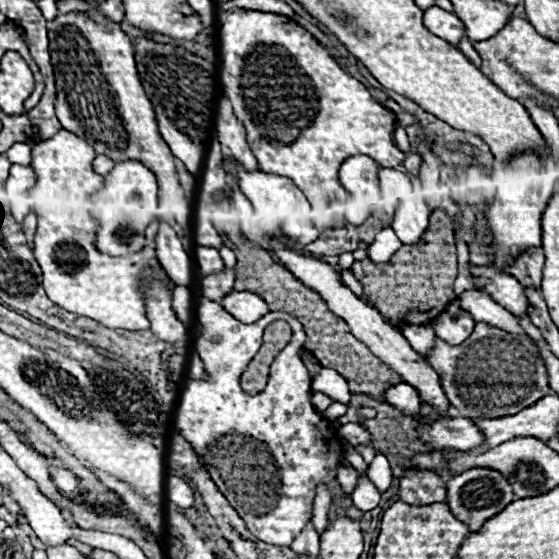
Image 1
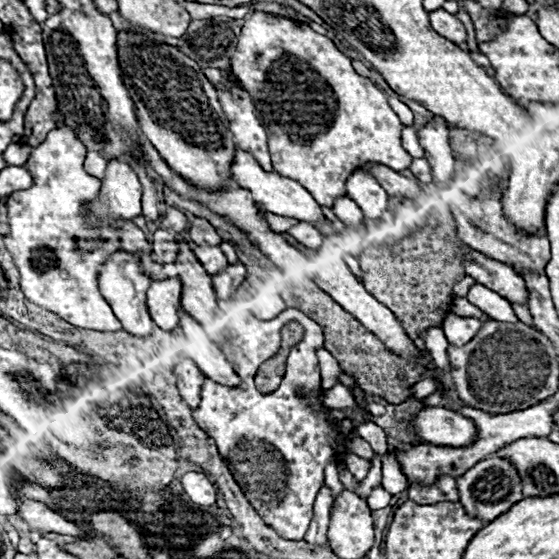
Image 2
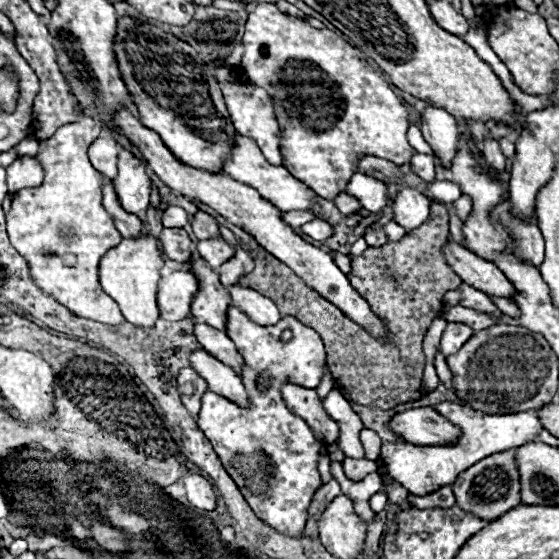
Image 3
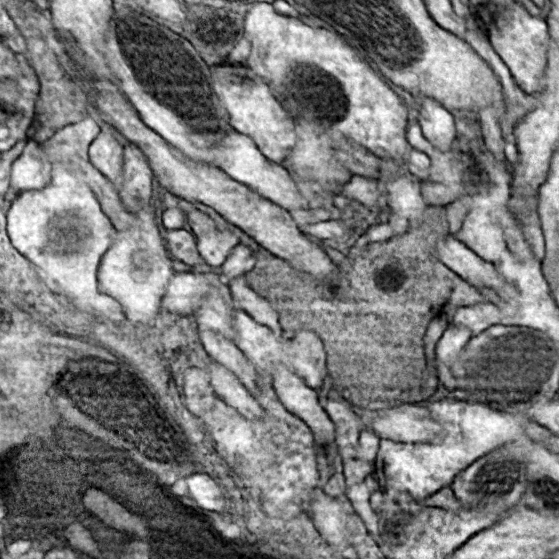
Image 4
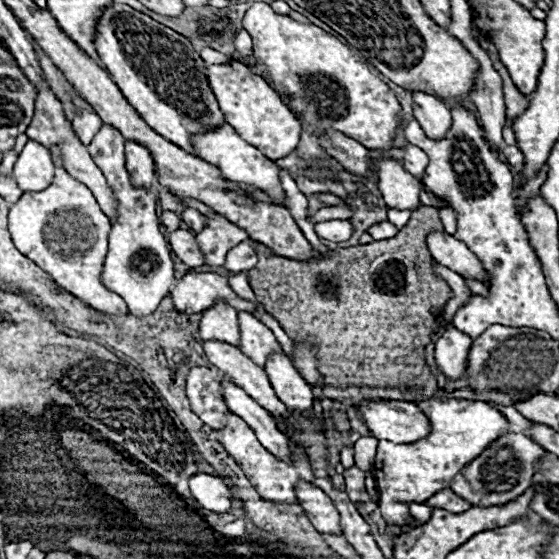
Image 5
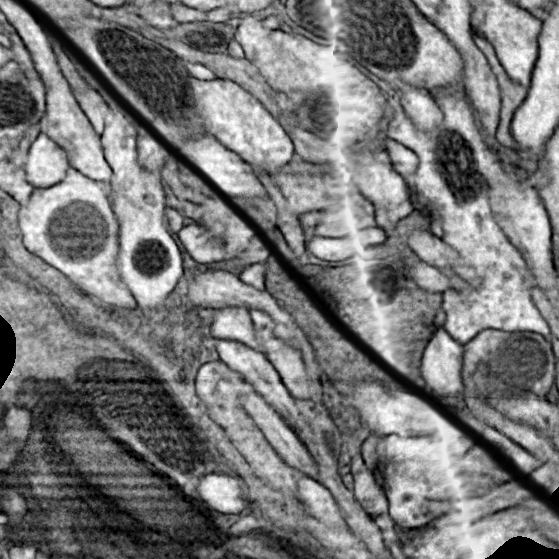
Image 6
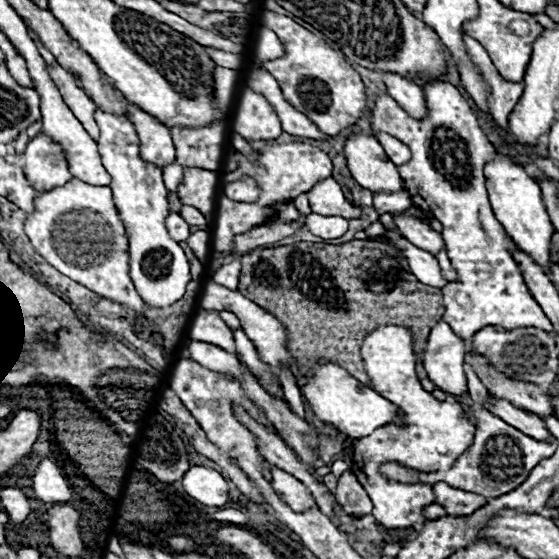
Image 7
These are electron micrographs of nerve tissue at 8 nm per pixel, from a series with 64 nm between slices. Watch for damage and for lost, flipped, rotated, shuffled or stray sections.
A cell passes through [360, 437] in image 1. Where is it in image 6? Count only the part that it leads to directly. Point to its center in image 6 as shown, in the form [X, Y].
[369, 449]

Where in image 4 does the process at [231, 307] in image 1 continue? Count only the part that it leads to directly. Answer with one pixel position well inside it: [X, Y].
[260, 310]

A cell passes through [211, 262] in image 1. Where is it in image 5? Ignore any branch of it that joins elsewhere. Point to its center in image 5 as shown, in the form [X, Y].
[220, 237]

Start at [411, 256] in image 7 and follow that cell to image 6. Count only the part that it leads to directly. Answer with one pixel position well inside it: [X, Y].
[429, 277]

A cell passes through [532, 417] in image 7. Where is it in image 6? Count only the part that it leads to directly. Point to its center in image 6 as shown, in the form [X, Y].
[534, 441]

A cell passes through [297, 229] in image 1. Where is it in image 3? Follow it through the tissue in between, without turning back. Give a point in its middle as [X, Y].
[317, 230]

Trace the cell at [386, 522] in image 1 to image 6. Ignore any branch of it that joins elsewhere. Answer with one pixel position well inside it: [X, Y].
[434, 551]

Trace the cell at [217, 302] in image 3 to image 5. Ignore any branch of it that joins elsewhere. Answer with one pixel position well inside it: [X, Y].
[221, 323]

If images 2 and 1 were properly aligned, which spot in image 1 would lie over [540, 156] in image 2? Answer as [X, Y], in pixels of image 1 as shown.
[521, 162]

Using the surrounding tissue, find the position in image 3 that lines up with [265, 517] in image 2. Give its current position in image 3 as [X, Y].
[260, 521]

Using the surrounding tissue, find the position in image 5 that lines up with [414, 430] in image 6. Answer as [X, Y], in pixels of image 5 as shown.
[402, 436]

